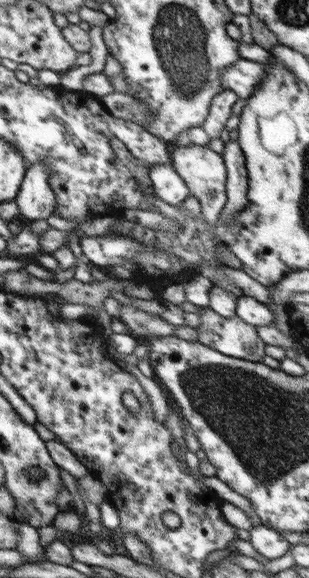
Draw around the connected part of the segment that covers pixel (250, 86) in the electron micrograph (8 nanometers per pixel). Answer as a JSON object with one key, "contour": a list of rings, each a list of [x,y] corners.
{"contour":[[[239,58],[239,61],[222,74],[222,83],[225,89],[236,92],[239,99],[247,99],[258,89],[266,76],[268,72],[265,65]]]}

